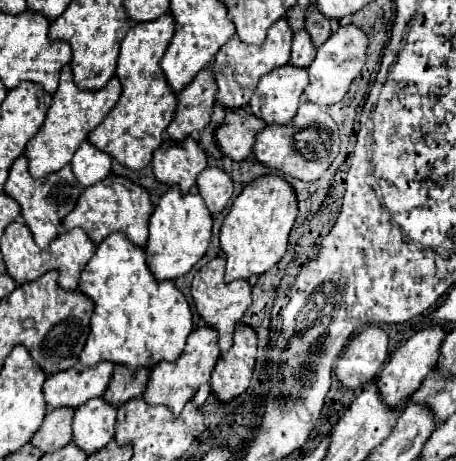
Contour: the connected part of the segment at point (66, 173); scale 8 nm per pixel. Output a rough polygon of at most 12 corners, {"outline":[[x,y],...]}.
{"outline":[[20,156],[4,194],[46,250],[84,188],[70,164],[44,180]]}

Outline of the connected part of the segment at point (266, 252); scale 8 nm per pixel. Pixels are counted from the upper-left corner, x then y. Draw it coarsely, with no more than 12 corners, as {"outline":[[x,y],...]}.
{"outline":[[262,176],[220,230],[224,282],[266,274],[286,254],[296,194]]}

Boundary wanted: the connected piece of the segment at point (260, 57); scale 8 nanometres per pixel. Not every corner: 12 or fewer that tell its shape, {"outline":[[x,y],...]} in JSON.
{"outline":[[280,18],[260,46],[236,34],[212,64],[216,104],[240,110],[258,80],[288,64],[292,30]]}

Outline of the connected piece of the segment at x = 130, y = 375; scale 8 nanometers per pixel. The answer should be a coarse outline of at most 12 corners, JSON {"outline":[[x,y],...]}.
{"outline":[[114,366],[104,400],[112,406],[142,396],[150,370]]}

